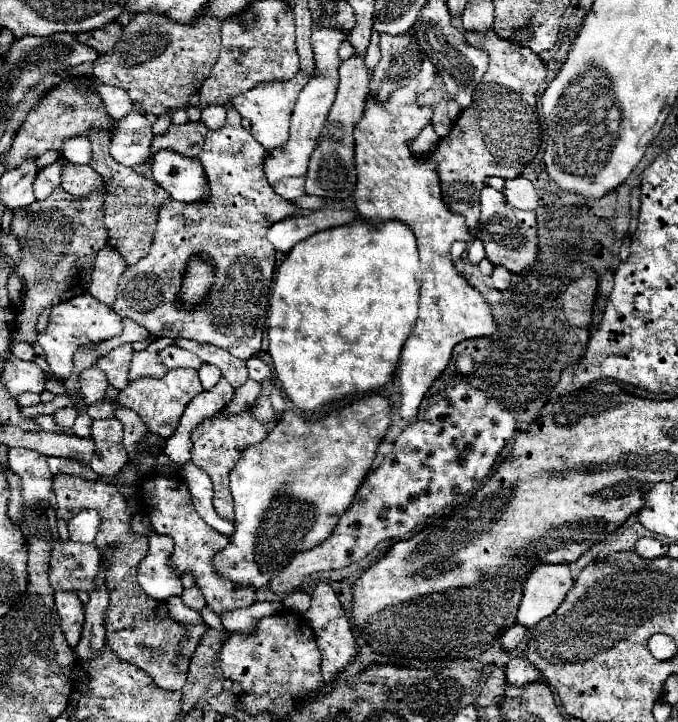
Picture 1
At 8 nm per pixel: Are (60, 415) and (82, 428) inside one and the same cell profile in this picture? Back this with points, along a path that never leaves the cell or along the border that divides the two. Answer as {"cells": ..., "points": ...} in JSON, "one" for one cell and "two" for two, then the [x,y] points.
{"cells":"two","points":[[70,433],[70,431],[73,429],[75,420],[79,417],[80,414]]}

